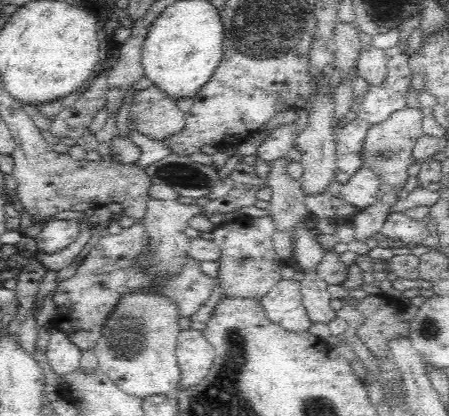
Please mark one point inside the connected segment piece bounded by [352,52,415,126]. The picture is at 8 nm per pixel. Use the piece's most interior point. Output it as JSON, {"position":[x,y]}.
{"position":[381,103]}

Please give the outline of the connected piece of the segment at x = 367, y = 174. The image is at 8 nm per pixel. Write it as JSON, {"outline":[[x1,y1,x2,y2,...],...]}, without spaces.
{"outline":[[363,167,343,184,341,198,358,210,368,208,378,198,379,180,377,174]]}

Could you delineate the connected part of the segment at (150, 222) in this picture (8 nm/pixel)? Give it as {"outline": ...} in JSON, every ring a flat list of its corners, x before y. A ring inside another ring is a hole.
{"outline":[[156,197,147,198,146,217,143,224,146,226,147,234,150,236,151,243,148,252,144,252,138,263,148,269,150,275,167,275,181,269,185,261,189,239,184,234,190,218,202,215,205,207,200,204,184,204,171,200,160,200]]}

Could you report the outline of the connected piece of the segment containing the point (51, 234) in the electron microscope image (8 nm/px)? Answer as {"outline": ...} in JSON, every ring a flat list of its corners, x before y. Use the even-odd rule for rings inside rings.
{"outline":[[72,220,50,222,35,238,37,250,46,254,56,254,76,242,80,225]]}

